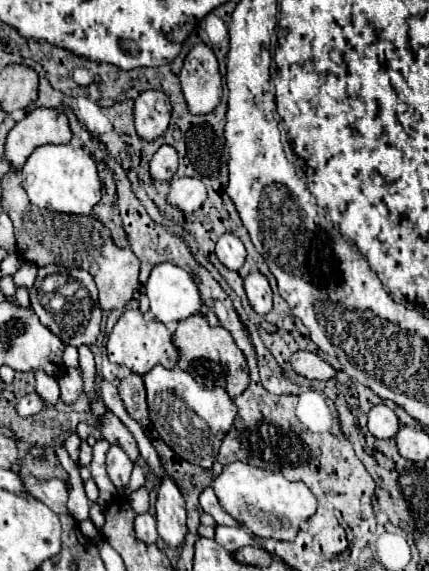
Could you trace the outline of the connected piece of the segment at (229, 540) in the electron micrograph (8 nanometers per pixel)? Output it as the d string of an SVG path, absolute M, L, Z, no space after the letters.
M216 525L214 529L214 539L230 553L236 553L238 549L246 547L246 545L256 545L256 547L262 547L260 541L244 527L222 527L222 525Z

